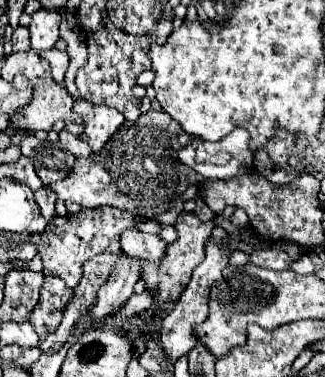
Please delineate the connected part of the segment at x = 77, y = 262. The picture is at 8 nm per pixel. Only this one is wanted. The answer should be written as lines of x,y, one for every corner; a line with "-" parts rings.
99,206
99,208
91,208
91,210
83,208
75,216
55,216
47,224
47,230
43,234
31,234
29,242
37,248
37,252
43,258
43,274
45,276
59,276
69,288
75,288
83,276
83,262
85,260
93,258
95,254
101,254
103,250
107,250
107,252
119,252
121,250
119,234
127,226
133,226
133,214
129,214
129,220
127,220
127,212
121,212
119,208
113,208
113,206

